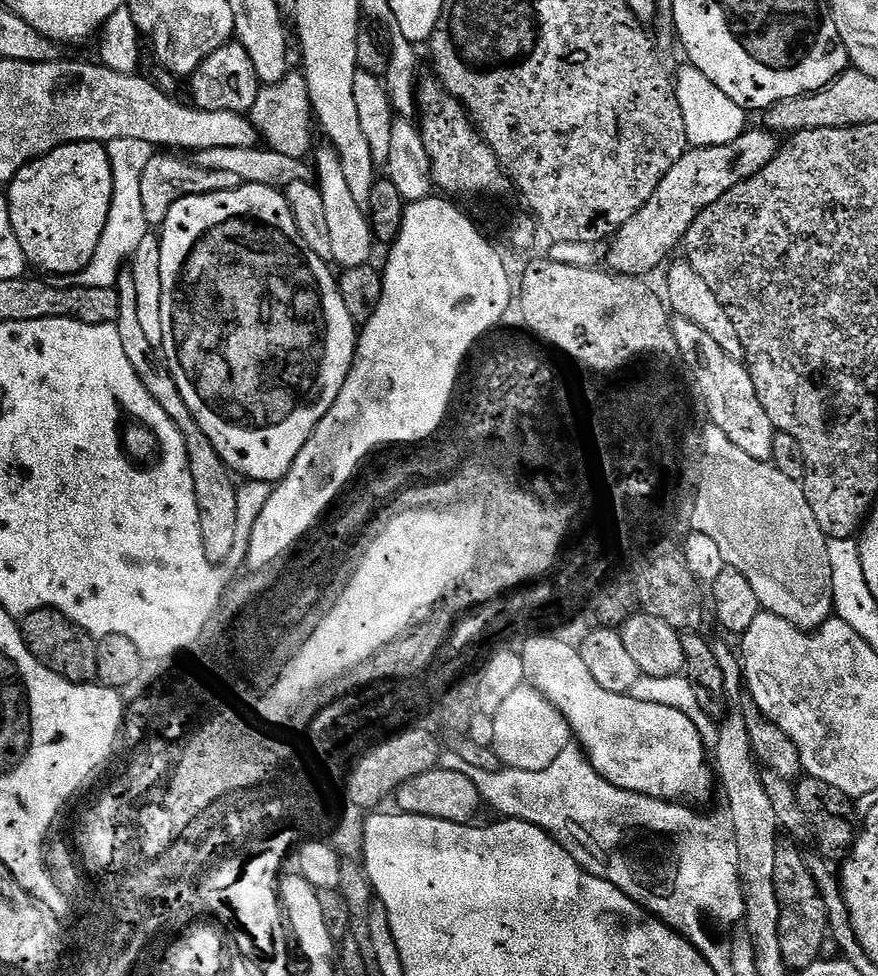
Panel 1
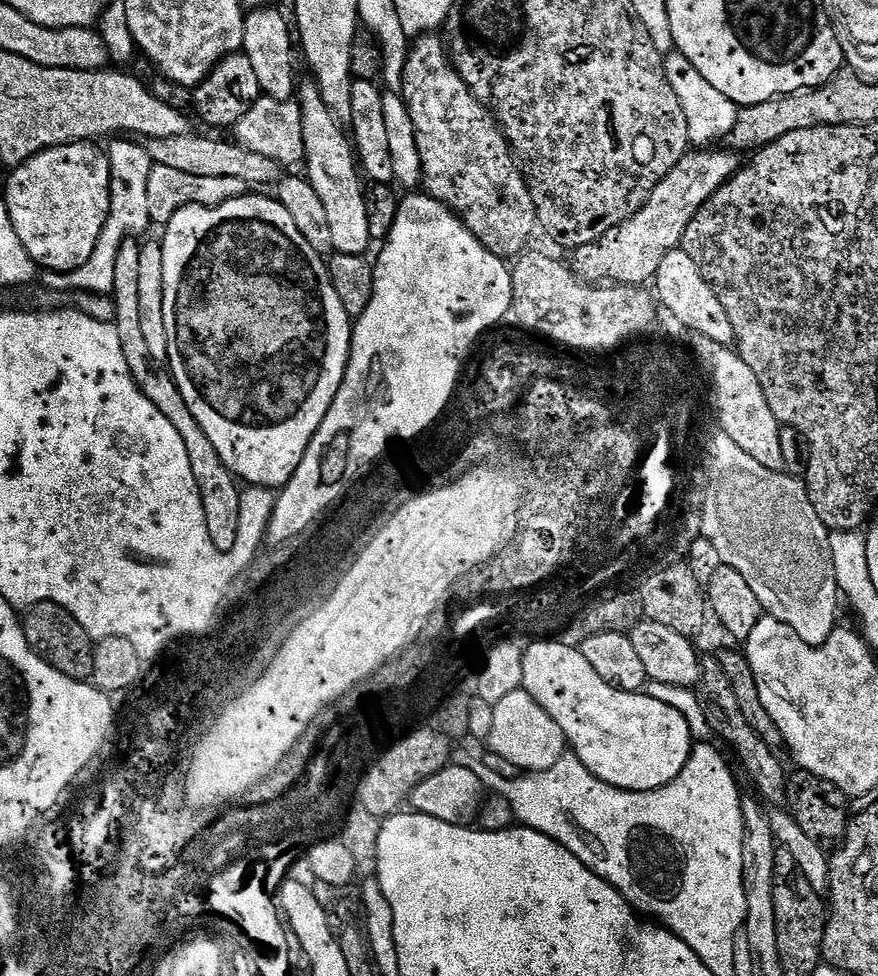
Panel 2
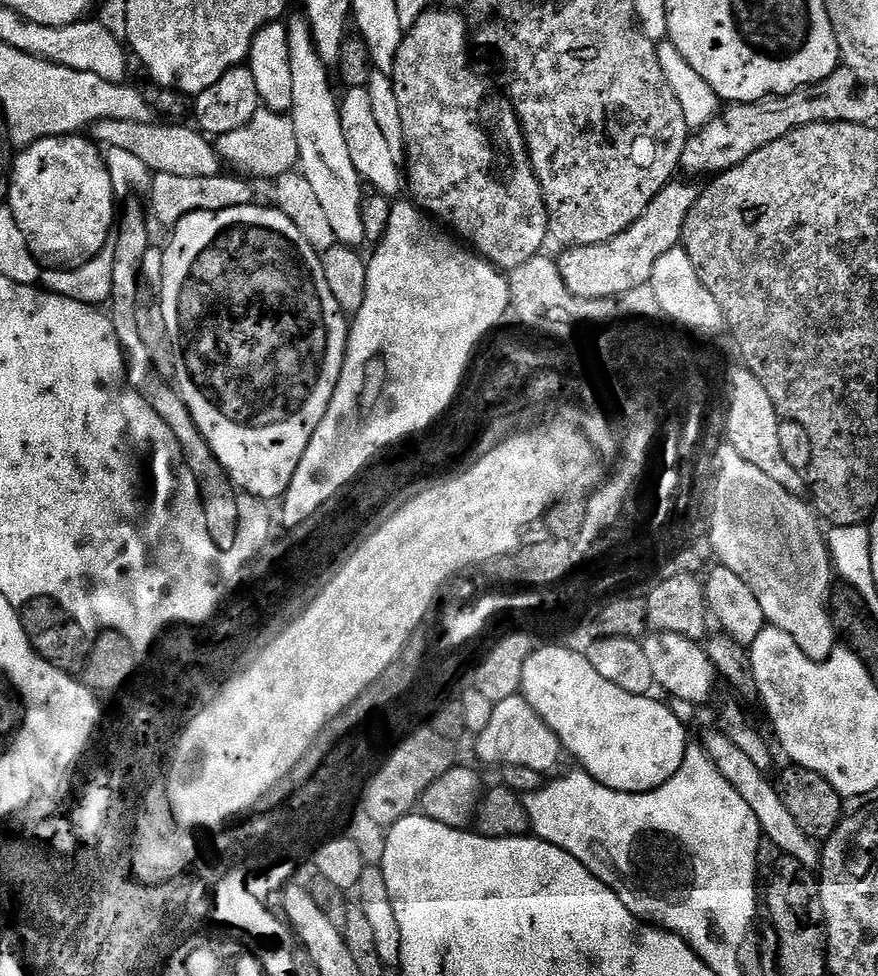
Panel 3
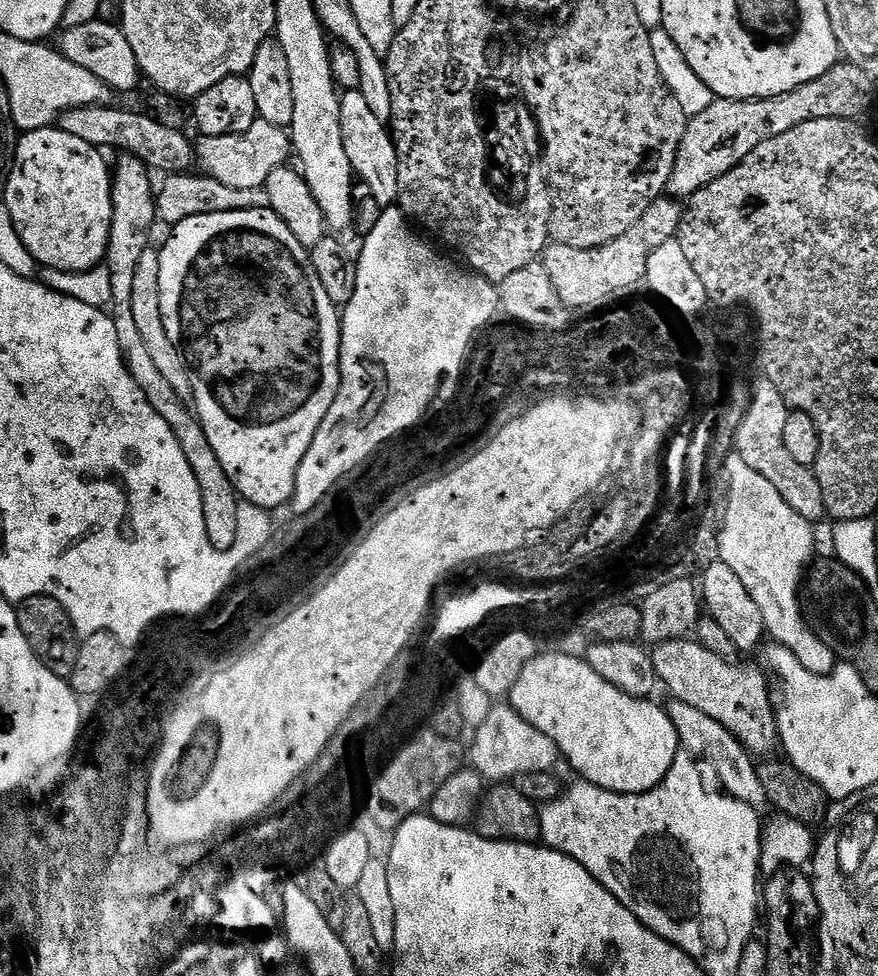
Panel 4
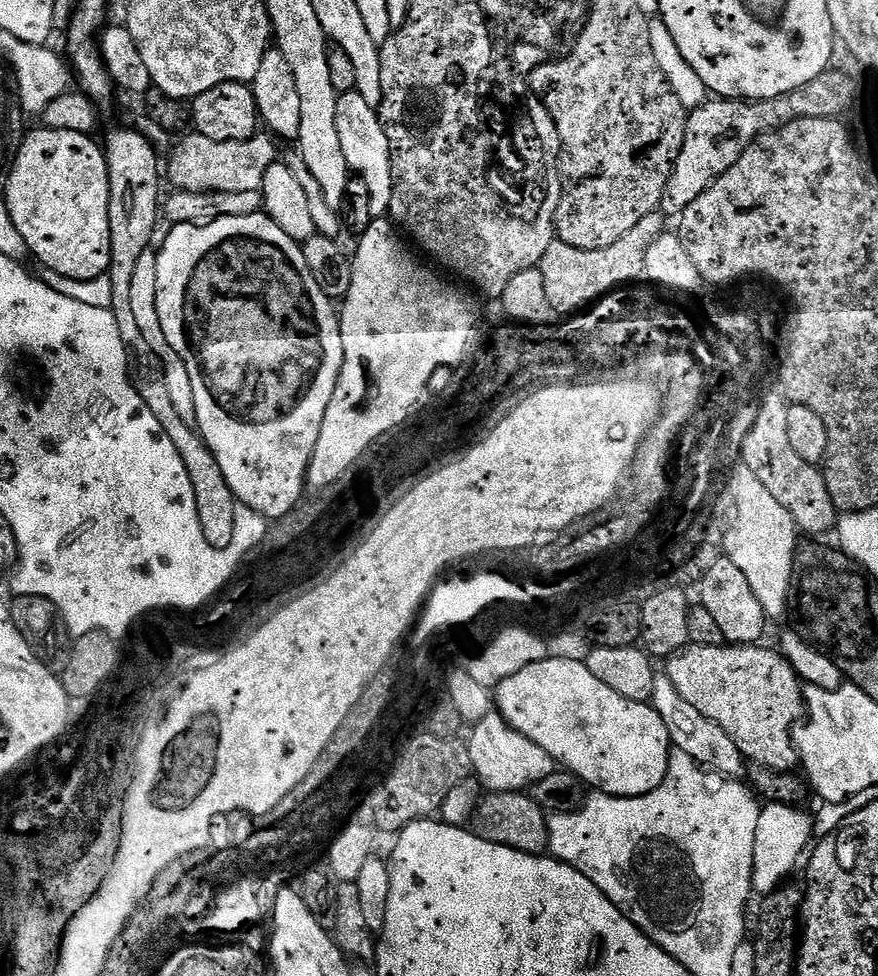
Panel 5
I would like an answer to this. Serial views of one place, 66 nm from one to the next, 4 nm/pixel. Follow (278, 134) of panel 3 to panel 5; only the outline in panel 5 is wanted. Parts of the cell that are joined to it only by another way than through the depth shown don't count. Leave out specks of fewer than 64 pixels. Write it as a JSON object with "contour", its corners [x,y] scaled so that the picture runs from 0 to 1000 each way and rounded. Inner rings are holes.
{"contour":[[[214,137],[206,143],[210,144],[202,150],[200,161],[192,168],[190,165],[189,184],[197,189],[197,194],[207,197],[295,197],[303,174],[308,174],[308,170],[317,164],[315,144],[305,137],[293,137],[276,145],[244,145],[244,141],[227,137]]]}

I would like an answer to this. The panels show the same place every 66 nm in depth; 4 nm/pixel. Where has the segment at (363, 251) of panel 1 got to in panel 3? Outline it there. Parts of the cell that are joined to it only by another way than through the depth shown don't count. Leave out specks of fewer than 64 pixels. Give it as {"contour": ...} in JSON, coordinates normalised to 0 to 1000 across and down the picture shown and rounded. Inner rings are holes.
{"contour":[[[345,15],[331,16],[326,20],[330,43],[330,77],[335,84],[335,105],[330,118],[335,125],[335,138],[339,140],[339,172],[364,204],[376,233],[380,235],[383,249],[410,252],[416,249],[410,214],[416,198],[410,197],[412,185],[394,150],[385,98],[378,95],[378,82],[374,79],[376,70],[362,55],[350,19]]]}

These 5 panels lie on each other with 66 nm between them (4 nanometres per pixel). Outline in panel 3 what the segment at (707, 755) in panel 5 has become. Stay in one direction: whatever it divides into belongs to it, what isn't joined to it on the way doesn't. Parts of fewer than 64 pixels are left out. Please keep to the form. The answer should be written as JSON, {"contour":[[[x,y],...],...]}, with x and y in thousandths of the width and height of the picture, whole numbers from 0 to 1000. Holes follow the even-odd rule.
{"contour":[[[810,748],[802,754],[802,766],[806,769],[806,775],[812,779],[814,790],[822,793],[822,797],[827,797],[827,801],[831,801],[831,805],[836,805],[836,809],[841,809],[841,814],[845,814],[845,818],[850,821],[850,826],[854,826],[854,830],[859,830],[859,838],[863,838],[866,850],[871,862],[875,861],[892,876],[900,879],[909,879],[909,883],[913,883],[913,887],[918,887],[921,891],[929,891],[934,888],[935,866],[931,862],[924,861],[923,858],[913,850],[913,846],[909,846],[909,842],[904,842],[904,837],[900,835],[900,830],[895,830],[895,826],[891,823],[891,818],[884,811],[883,802],[866,791],[858,781],[854,781],[851,774],[845,773],[836,761],[831,760],[823,751],[817,748]]]}

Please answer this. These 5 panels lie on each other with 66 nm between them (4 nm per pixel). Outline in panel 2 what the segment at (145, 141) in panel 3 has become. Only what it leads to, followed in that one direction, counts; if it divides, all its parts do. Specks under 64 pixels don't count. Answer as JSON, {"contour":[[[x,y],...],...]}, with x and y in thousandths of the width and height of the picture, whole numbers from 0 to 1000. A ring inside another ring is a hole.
{"contour":[[[215,137],[183,143],[169,143],[166,151],[174,168],[195,170],[197,174],[222,178],[226,182],[276,182],[276,186],[280,186],[284,191],[292,191],[292,189],[313,191],[319,188],[321,169],[312,166],[312,162],[289,158],[263,142],[260,143],[244,143],[235,139]]]}

